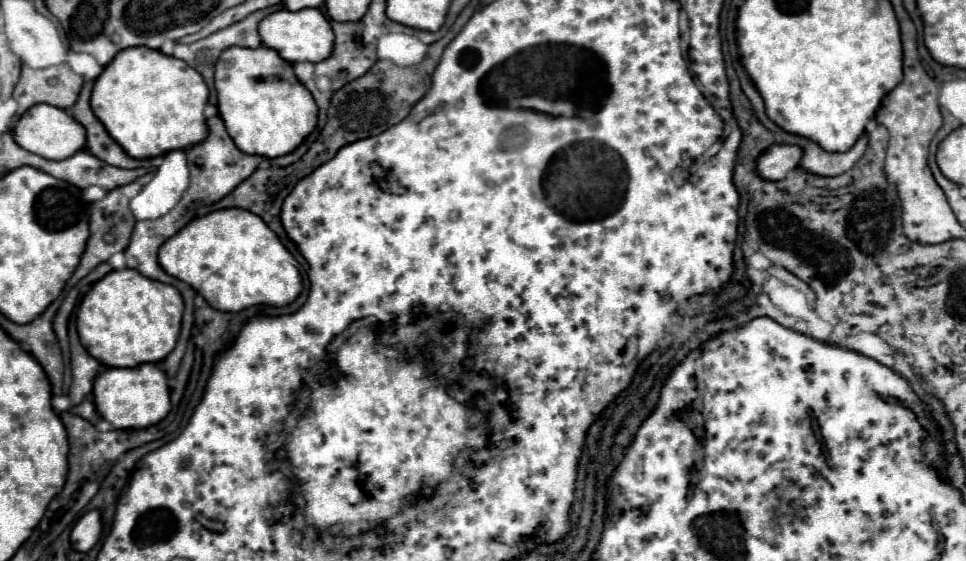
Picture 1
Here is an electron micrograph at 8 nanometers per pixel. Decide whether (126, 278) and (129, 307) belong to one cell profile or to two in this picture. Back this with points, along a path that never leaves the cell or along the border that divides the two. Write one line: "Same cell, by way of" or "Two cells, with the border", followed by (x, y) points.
Same cell, by way of (129, 293)

